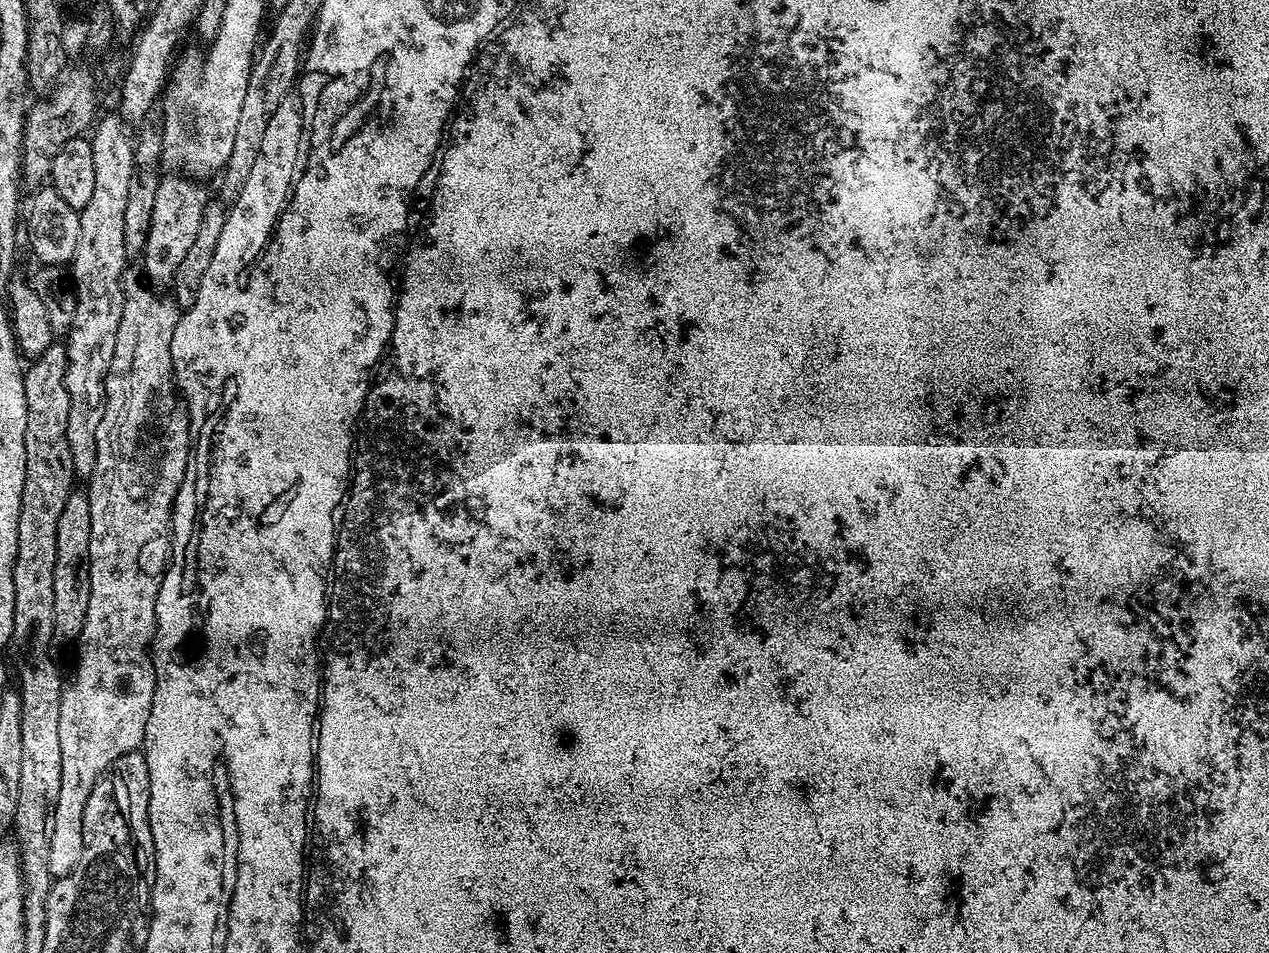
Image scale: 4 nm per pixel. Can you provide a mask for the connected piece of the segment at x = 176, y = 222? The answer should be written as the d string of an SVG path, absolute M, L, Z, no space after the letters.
M184 174L172 175L176 176L165 175L158 186L154 214L150 218L150 234L142 253L143 275L147 283L156 290L167 289L175 281L178 266L182 266L182 258L186 258L190 245L198 234L198 226L202 226L204 207L210 199L210 193L200 185L199 179L189 178Z

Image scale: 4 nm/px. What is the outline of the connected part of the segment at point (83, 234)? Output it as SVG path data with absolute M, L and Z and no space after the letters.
M103 116L90 136L95 187L90 202L79 211L78 250L70 265L78 310L74 314L74 326L66 337L66 394L70 394L66 442L70 442L70 458L74 458L74 470L80 478L91 477L96 468L98 425L102 423L106 381L114 358L114 342L118 342L118 325L122 323L124 267L130 264L126 254L126 193L134 174L134 136L128 133L130 125L123 116Z

